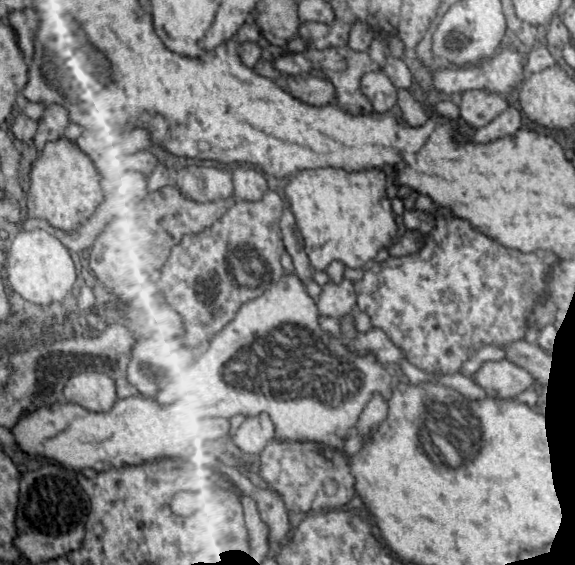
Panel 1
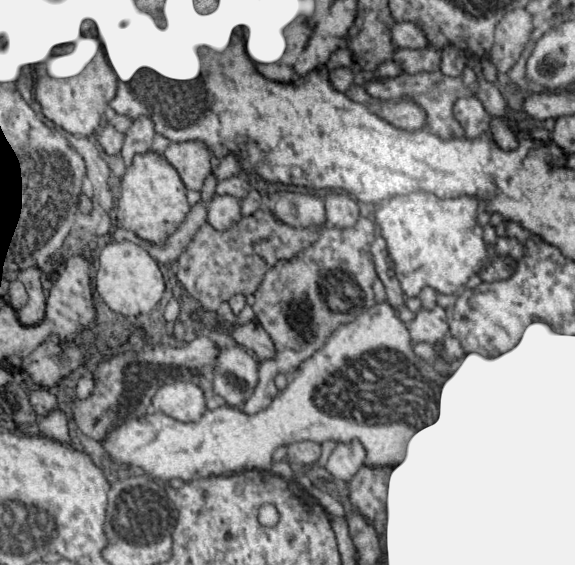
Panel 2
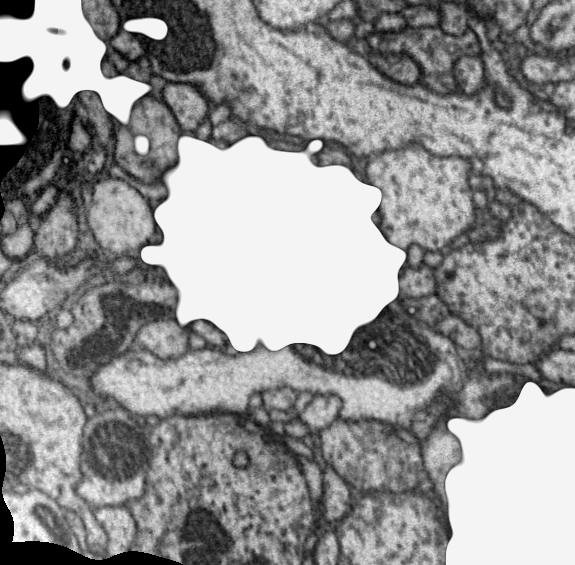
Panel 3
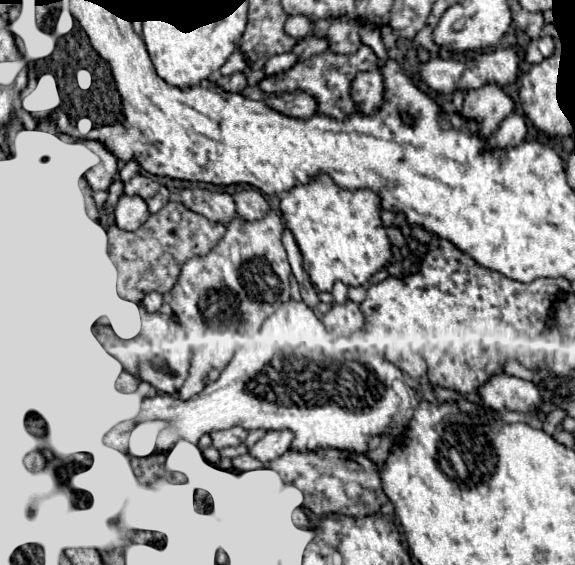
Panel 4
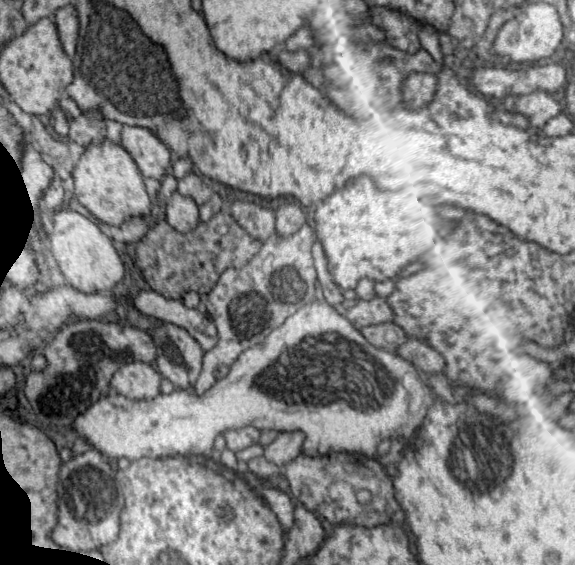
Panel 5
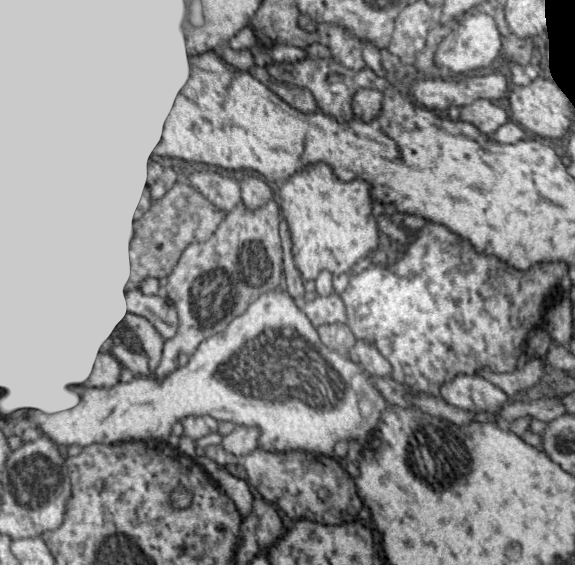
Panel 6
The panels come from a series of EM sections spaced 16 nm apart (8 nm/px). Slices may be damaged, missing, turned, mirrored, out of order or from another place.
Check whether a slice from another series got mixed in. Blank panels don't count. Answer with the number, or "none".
none

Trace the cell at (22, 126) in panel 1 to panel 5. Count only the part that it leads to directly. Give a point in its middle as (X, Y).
(61, 125)

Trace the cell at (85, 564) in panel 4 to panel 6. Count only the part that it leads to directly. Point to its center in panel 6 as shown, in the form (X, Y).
(38, 563)

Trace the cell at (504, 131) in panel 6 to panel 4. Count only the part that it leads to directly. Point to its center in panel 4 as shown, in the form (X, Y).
(515, 129)

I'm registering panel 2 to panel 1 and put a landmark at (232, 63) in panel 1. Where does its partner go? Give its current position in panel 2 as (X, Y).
(325, 88)

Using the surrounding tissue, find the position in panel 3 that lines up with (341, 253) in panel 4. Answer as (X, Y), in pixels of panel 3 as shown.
(422, 218)

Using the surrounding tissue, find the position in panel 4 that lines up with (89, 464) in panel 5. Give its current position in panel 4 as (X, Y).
(75, 461)

